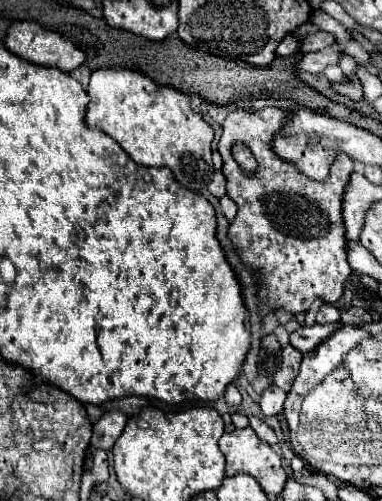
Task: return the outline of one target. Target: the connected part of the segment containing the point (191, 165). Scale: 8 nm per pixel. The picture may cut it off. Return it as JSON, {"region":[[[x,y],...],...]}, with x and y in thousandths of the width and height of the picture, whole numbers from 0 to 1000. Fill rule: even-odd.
{"region":[[[254,138],[238,146],[238,162],[228,174],[233,186],[233,214],[228,214],[228,250],[254,253],[291,269],[322,301],[359,321],[359,329],[380,333],[442,333],[469,365],[490,377],[526,381],[558,353],[558,321],[552,321],[552,285],[558,285],[558,257],[531,238],[521,222],[505,222],[500,194],[437,174],[416,170],[385,150],[348,142],[348,138]]]}

